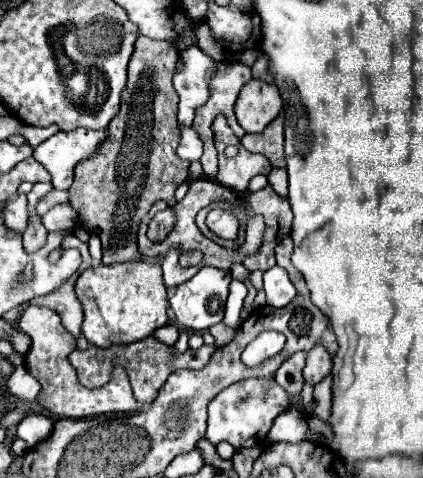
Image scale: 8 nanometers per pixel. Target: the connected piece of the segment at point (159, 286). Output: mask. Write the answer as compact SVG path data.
M140 258L112 266L100 264L88 268L76 282L76 294L84 306L82 334L90 344L100 348L148 338L168 322L168 296L162 280L160 258Z

